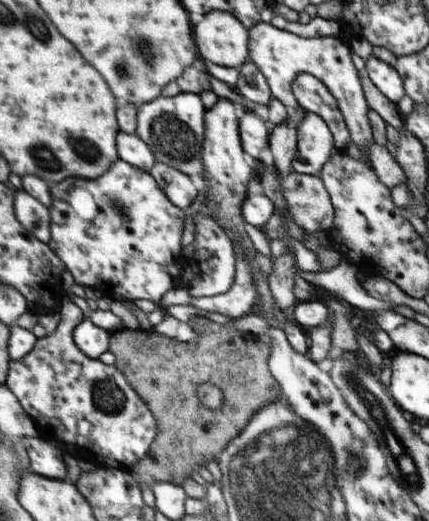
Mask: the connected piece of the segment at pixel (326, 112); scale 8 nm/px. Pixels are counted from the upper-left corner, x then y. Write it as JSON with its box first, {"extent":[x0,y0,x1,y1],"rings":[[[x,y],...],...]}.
{"extent":[292,73,351,150],"rings":[[[300,73],[292,85],[295,99],[306,111],[316,113],[327,123],[336,150],[345,150],[351,142],[345,117],[338,107],[337,100],[321,82],[310,73]]]}

